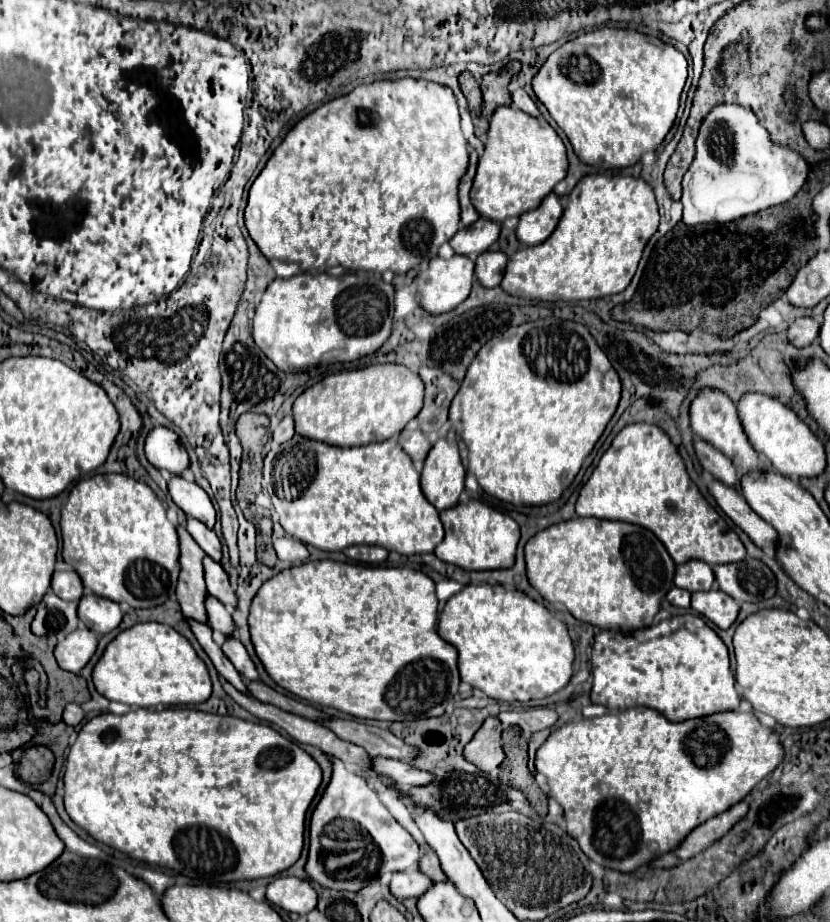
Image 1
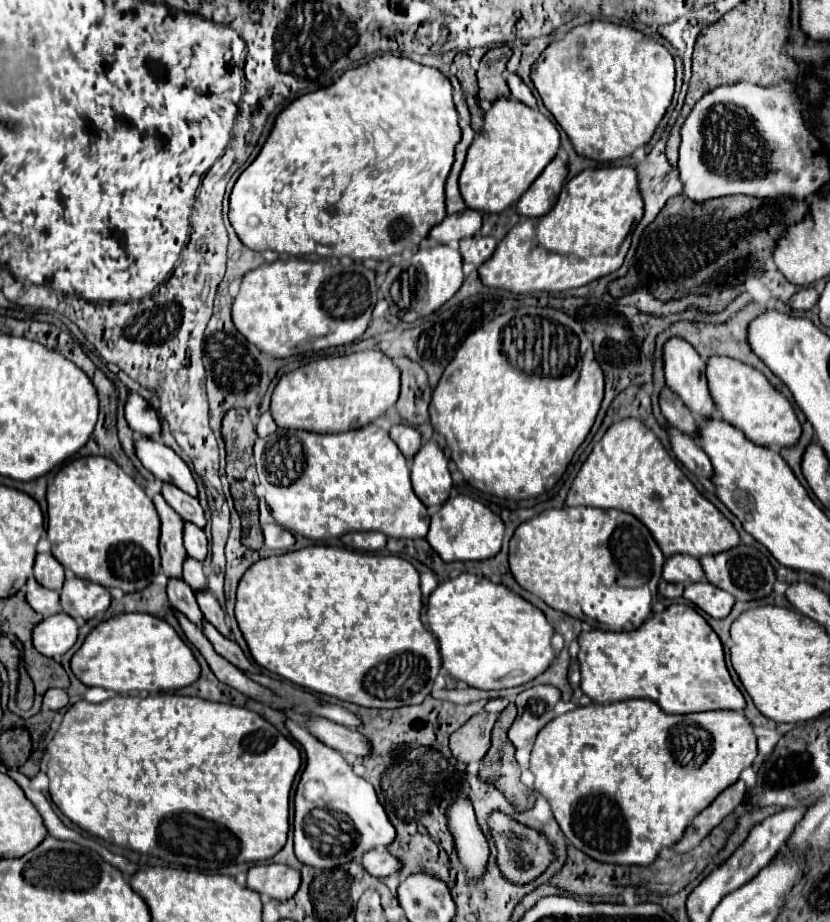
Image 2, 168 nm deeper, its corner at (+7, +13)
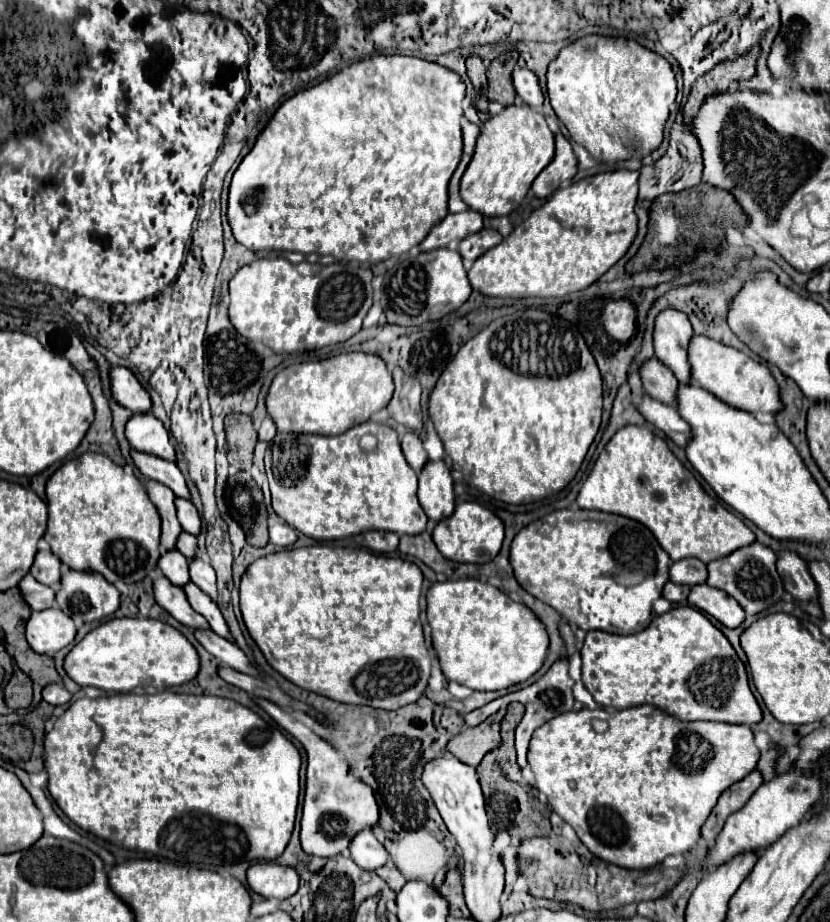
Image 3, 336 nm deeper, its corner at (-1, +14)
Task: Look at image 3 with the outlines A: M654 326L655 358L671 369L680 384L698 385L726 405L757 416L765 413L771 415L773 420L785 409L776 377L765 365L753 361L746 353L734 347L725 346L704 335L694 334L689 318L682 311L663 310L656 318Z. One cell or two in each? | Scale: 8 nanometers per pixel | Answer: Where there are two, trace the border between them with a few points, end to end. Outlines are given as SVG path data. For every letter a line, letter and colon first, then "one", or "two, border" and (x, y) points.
A: two, border (694, 334), (689, 342), (687, 353), (689, 370), (694, 383)

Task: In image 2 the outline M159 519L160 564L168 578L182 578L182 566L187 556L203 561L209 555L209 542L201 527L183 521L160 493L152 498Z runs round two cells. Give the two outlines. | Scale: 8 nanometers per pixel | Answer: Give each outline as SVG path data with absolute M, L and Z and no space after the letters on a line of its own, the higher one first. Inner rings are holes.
M160 493L155 494L152 501L160 519L158 547L162 570L168 578L182 578L182 566L188 556L182 542L183 518Z
M184 521L182 525L182 542L188 556L203 561L209 555L209 542L204 530L201 527Z

